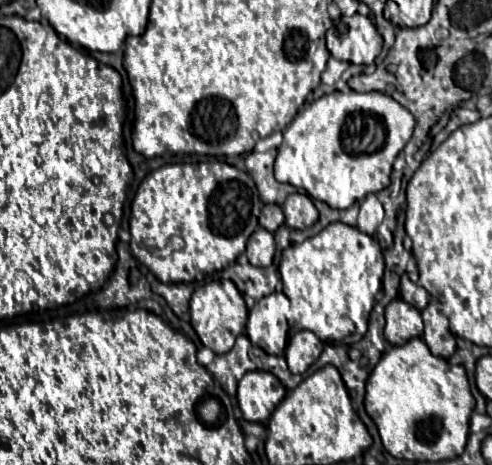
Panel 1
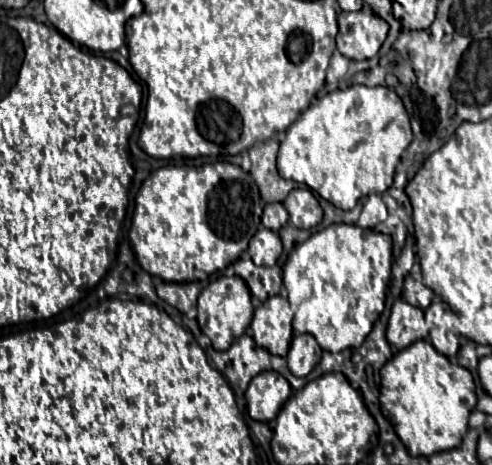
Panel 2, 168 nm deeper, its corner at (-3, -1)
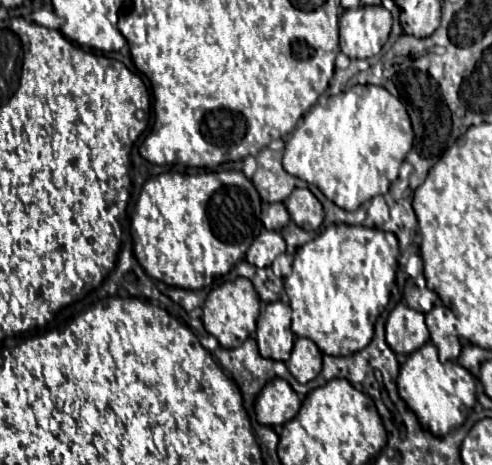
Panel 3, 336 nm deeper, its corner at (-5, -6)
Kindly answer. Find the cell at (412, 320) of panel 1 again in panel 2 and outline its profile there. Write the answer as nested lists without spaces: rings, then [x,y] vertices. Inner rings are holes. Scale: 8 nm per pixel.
[[[397,299],[387,323],[387,341],[397,349],[405,349],[419,339],[427,339],[427,335],[429,329],[423,319],[423,309],[409,305],[405,299]]]

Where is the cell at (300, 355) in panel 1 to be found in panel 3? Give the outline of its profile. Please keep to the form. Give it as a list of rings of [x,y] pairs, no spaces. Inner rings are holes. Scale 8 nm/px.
[[[297,338],[295,348],[291,352],[291,358],[287,360],[287,368],[293,374],[293,378],[301,384],[307,384],[313,380],[321,370],[321,350],[317,344],[309,338]]]

